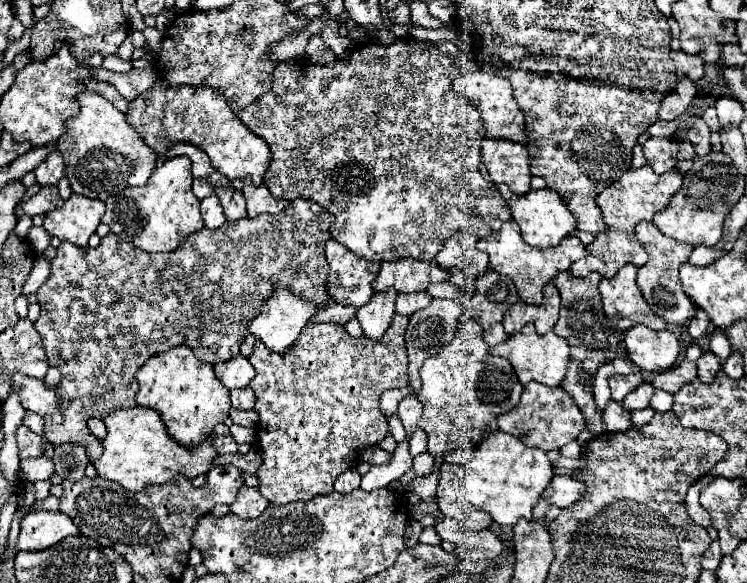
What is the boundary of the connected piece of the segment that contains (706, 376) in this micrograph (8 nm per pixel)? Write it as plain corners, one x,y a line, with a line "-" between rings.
711,350
703,352
703,356
697,360
697,374
705,382
713,380
715,374
719,372
719,368
721,368
721,362
719,362
719,358

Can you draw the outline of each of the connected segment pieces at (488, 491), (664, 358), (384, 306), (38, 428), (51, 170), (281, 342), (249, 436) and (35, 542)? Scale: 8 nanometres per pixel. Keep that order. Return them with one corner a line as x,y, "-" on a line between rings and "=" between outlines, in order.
495,432
485,438
473,452
469,464
465,464
465,484
461,486
463,498
479,510
491,514
497,524
515,526
521,518
531,520
533,504
555,476
553,466
543,450
527,448
521,440
507,432
=
633,326
623,332
629,358
645,372
665,372
675,366
679,356
679,340
669,330
655,332
645,326
=
389,288
385,292
377,292
361,310
357,310
357,320
363,328
363,334
371,340
381,340
389,324
395,316
395,298
397,290
=
27,412
25,414
25,418
23,418
23,424
27,424
35,434
43,434
43,418
39,418
37,414
33,414
33,412
=
51,152
35,170
35,176
37,176
37,182
41,186
47,186
47,184
57,184
65,174
65,164
63,164
63,156
61,152
=
277,286
259,316
249,324
249,330
271,352
283,354
293,346
303,326
311,316
315,316
315,312
315,304
301,300
283,286
=
231,424
231,436
239,442
239,444
243,444
243,442
249,442
249,444
253,444
255,442
255,432
253,430
249,430
249,428
245,428
245,426
239,426
239,424
=
33,510
21,520
17,550
45,550
67,536
79,536
79,528
63,512

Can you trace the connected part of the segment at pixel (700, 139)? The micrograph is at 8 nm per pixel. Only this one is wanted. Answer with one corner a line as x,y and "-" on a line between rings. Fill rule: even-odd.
701,118
695,120
693,126
687,130
687,138
691,140
697,156
703,156
703,154
707,154
711,150
711,144
709,144
709,126

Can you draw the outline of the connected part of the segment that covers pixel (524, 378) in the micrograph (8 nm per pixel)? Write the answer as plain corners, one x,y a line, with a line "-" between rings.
527,324
521,332
515,332
513,336
509,336
503,344
491,346
491,352
495,356
505,356
513,364
515,374
519,376
519,382
523,386
529,384
531,380
541,382
541,384
545,384
549,388
561,386
561,382
563,382
563,378
567,374
567,364
571,360
569,344
561,336
557,336
555,332
547,332
545,336
539,336
535,332
533,324

